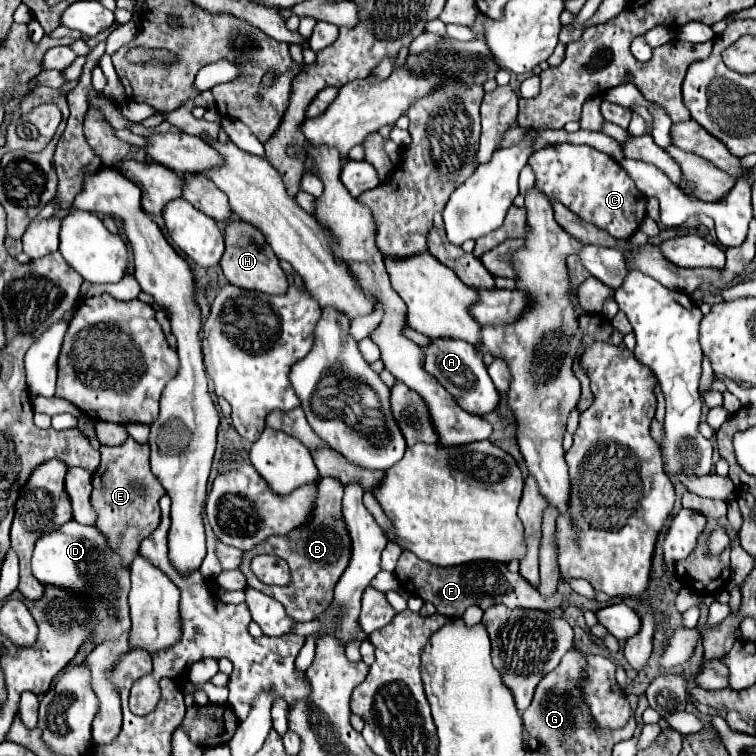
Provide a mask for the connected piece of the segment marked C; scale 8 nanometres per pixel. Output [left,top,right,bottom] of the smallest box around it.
[529,142,647,240]

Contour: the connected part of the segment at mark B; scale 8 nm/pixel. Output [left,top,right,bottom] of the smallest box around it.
[239,478,351,622]

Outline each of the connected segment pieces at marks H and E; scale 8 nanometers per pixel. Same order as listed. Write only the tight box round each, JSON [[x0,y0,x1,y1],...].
[[219,218,289,294],[91,438,165,566]]

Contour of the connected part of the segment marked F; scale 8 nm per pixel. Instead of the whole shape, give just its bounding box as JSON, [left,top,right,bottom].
[395,552,563,618]

